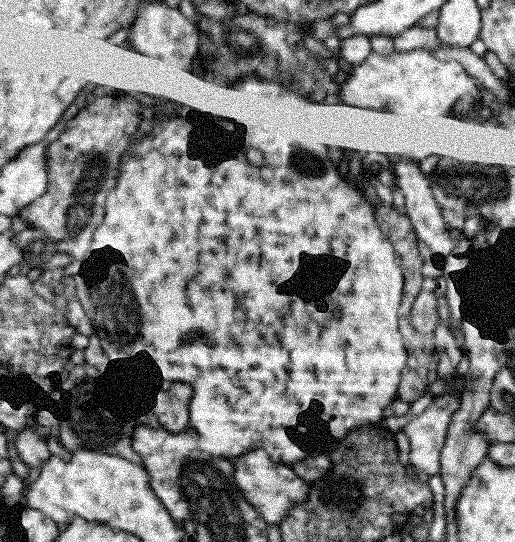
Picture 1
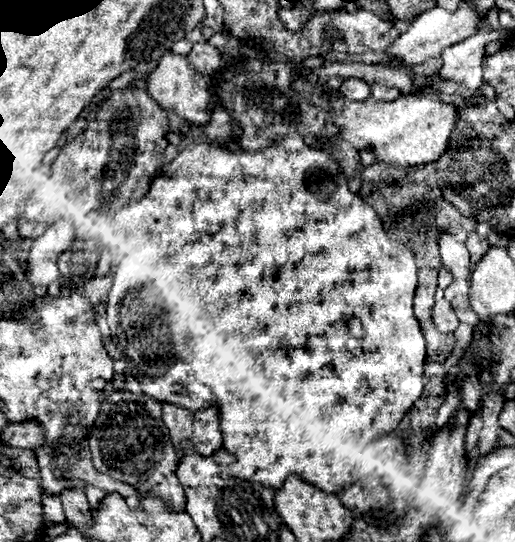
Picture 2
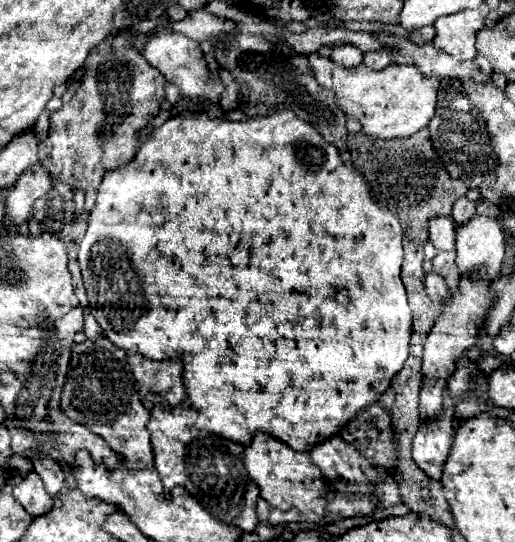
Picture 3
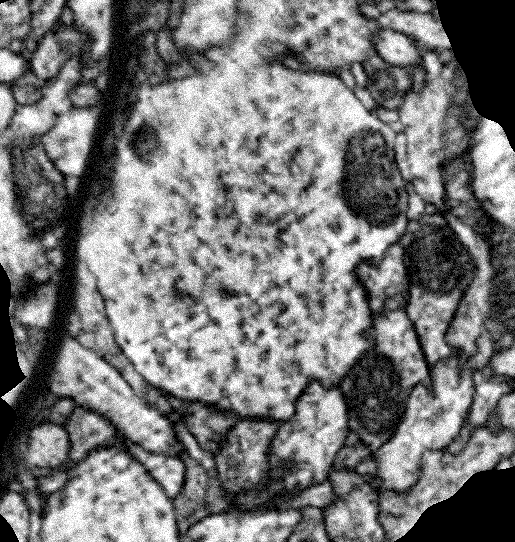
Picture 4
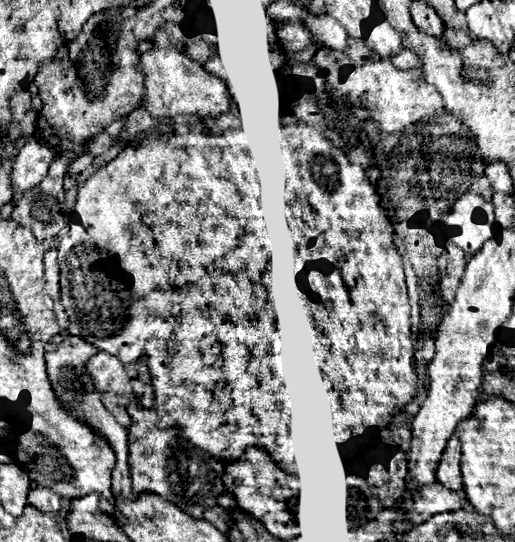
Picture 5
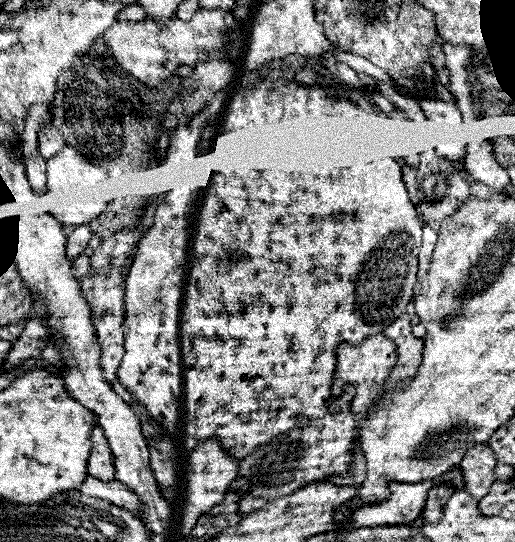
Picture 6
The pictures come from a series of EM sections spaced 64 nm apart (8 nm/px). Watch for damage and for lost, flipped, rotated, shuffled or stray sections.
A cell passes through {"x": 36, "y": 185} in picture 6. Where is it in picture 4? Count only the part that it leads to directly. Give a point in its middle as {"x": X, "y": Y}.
{"x": 41, "y": 309}

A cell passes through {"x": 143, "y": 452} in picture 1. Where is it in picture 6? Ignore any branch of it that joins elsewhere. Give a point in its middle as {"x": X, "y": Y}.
{"x": 308, "y": 454}

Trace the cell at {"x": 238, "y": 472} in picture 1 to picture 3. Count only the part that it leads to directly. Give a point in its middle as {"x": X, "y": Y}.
{"x": 287, "y": 479}

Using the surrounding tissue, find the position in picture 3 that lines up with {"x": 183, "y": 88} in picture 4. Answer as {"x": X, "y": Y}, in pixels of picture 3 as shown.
{"x": 251, "y": 132}

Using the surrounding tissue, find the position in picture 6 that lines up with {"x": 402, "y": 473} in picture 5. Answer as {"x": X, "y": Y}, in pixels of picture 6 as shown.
{"x": 157, "y": 472}

